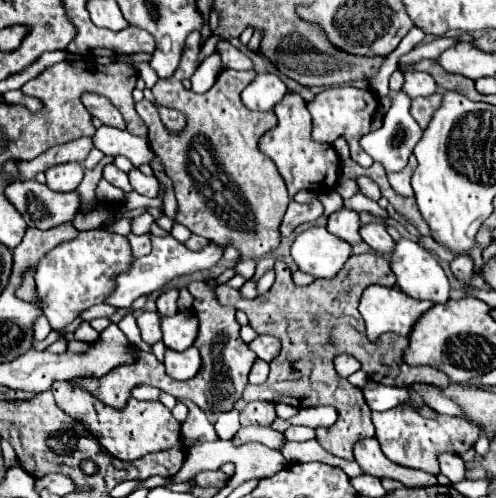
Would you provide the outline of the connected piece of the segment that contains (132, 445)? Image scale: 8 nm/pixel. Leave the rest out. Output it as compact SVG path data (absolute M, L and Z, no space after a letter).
M55 381L51 385L51 393L57 401L57 405L75 421L81 421L89 433L93 433L99 443L117 459L121 461L133 461L147 453L165 451L173 447L179 441L179 429L181 423L175 421L171 411L161 401L137 401L135 397L129 397L127 405L123 409L115 409L99 401L95 395L87 393L83 387L71 385L69 381Z

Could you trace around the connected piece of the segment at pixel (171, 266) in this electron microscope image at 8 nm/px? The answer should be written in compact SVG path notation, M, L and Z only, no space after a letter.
M151 235L151 245L153 245L153 251L149 255L145 255L141 259L135 259L131 263L131 269L127 269L127 273L121 273L115 279L115 289L111 291L111 297L107 297L107 301L105 301L107 305L117 307L117 309L127 309L127 307L131 307L131 303L137 297L149 295L149 293L165 287L165 283L171 281L173 277L213 267L221 259L223 249L225 249L225 245L213 245L213 243L209 243L209 245L205 245L197 253L187 253L187 247L183 243L179 243L177 239L173 239L171 235L165 235L165 237Z

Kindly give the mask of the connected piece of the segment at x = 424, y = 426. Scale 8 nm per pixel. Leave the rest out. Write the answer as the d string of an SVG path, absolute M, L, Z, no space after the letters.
M395 407L383 413L373 413L373 425L383 453L397 465L421 469L425 473L439 473L437 455L443 451L463 453L471 449L479 439L479 427L471 421L439 415L437 419L423 419L413 407Z

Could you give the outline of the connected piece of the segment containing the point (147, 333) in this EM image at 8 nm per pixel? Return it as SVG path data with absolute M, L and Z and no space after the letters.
M143 311L137 315L137 325L143 341L155 345L161 341L161 315L157 311Z

